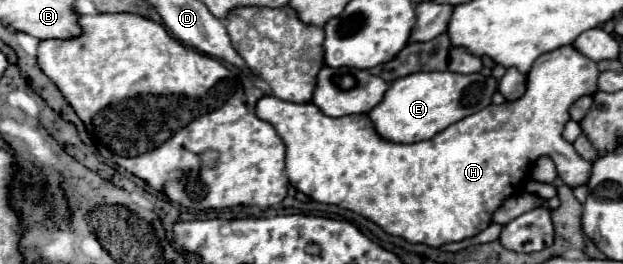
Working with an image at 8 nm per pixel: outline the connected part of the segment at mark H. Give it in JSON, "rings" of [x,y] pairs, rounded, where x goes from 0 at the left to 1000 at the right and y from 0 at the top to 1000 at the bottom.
{"rings":[[[900,174],[894,189],[884,189],[884,197],[875,197],[868,205],[854,246],[851,273],[846,284],[844,345],[843,364],[836,364],[833,379],[823,379],[823,386],[807,386],[804,402],[798,394],[785,394],[778,417],[766,424],[766,432],[756,432],[750,447],[743,447],[740,462],[730,462],[727,477],[714,485],[711,500],[698,508],[695,523],[689,530],[676,530],[676,538],[663,538],[663,545],[637,545],[637,538],[624,538],[624,530],[615,530],[599,462],[592,455],[589,432],[563,432],[563,439],[547,439],[547,447],[531,447],[531,439],[522,439],[506,394],[470,394],[470,386],[457,386],[457,379],[448,379],[441,364],[422,364],[416,386],[413,386],[413,417],[409,432],[432,462],[445,508],[451,515],[451,530],[457,538],[461,553],[461,667],[464,667],[464,689],[483,720],[486,735],[493,735],[496,750],[509,758],[509,765],[522,765],[522,773],[538,773],[538,780],[547,780],[547,788],[557,788],[557,795],[567,795],[586,826],[592,826],[596,841],[608,848],[618,879],[631,886],[631,894],[644,894],[657,917],[673,917],[673,924],[685,924],[685,932],[695,932],[695,939],[705,939],[711,924],[721,924],[721,917],[740,917],[740,909],[750,909],[750,902],[759,902],[766,894],[769,879],[775,879],[785,848],[788,848],[788,818],[791,803],[807,773],[811,750],[817,742],[827,742],[830,720],[836,720],[836,682],[843,689],[843,659],[846,644],[852,644],[856,614],[868,591],[881,591],[888,614],[891,614],[891,636],[894,636],[894,659],[897,674],[917,705],[917,712],[926,712],[926,705],[936,705],[945,689],[949,674],[949,629],[952,614],[945,606],[936,606],[923,568],[920,553],[904,530],[900,500],[904,500],[904,477],[910,470],[913,455],[913,402],[939,364],[939,356],[955,356],[958,348],[958,288],[961,288],[961,265],[958,265],[958,242],[952,227],[945,227],[942,212],[936,212],[923,174]]]}

